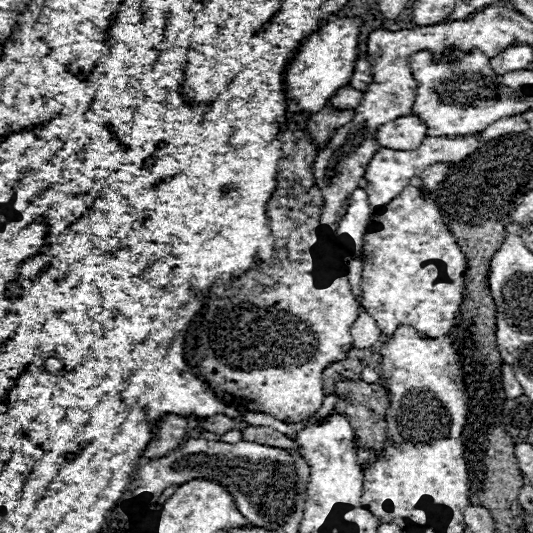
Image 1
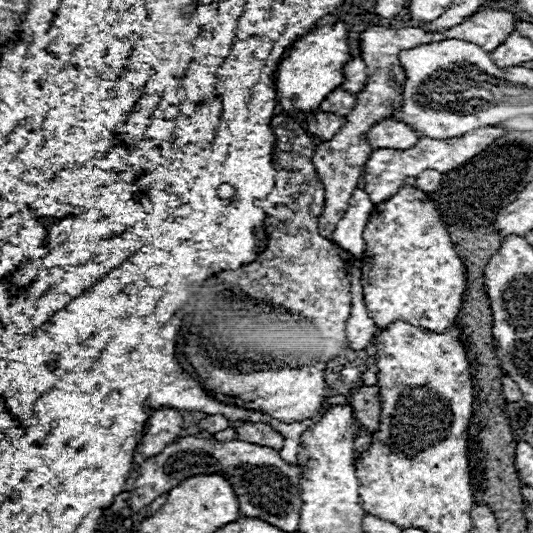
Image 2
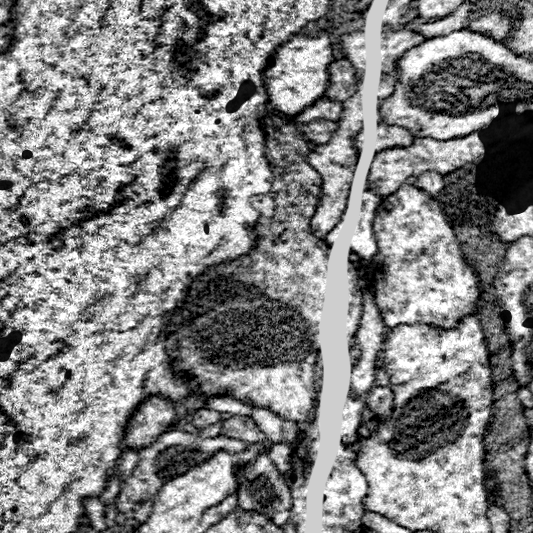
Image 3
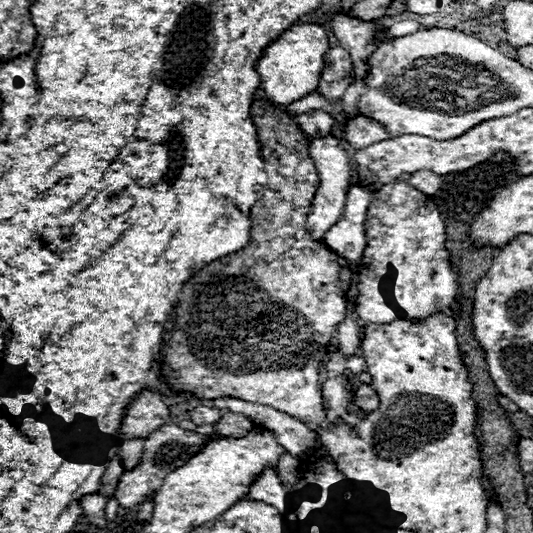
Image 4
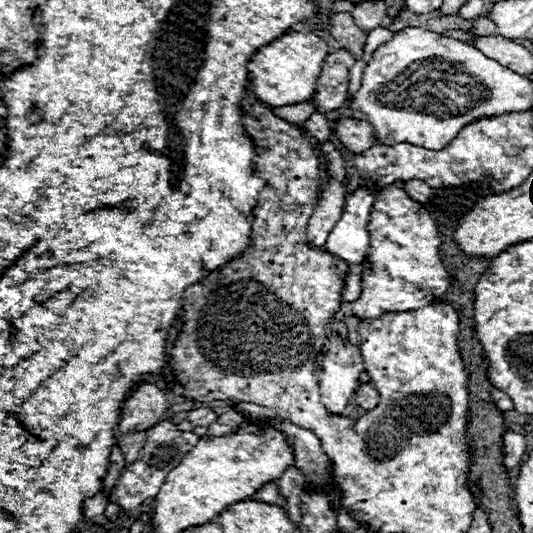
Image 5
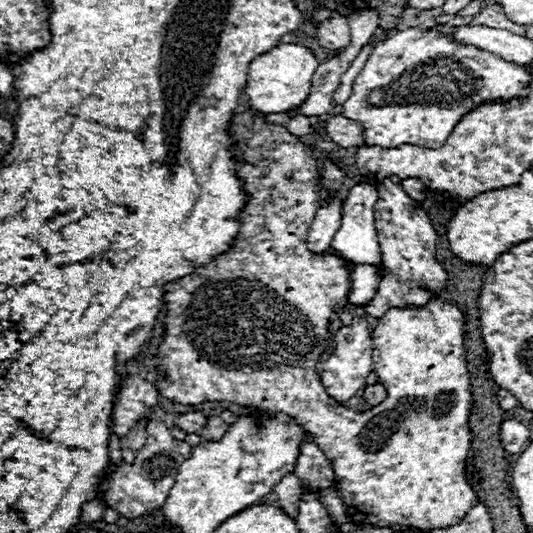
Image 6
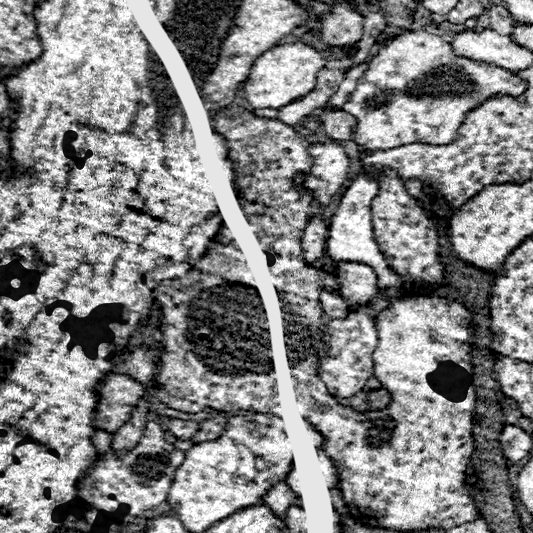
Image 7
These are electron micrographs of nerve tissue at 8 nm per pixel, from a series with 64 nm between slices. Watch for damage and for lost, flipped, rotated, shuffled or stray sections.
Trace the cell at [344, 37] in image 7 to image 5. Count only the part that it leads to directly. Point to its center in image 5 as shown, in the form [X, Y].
[352, 39]

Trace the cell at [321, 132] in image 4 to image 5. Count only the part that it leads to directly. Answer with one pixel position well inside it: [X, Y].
[319, 126]

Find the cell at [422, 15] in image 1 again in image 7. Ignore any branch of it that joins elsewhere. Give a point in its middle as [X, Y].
[440, 1]

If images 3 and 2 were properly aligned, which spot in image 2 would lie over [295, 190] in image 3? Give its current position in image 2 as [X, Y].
[297, 188]

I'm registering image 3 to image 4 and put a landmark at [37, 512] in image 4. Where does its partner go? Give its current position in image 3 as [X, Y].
[34, 509]

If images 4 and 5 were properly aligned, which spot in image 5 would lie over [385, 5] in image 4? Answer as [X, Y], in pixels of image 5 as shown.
[387, 9]

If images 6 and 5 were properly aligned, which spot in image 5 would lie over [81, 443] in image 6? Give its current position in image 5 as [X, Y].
[79, 441]

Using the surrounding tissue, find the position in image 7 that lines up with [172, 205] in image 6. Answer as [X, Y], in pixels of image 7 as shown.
[167, 197]

